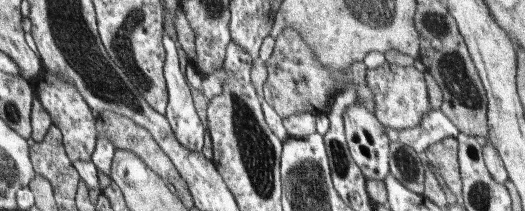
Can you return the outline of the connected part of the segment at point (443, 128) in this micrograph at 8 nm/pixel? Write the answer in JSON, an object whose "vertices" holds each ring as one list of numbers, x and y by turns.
{"vertices":[[431,110,425,115,419,125,408,129,393,129,383,126,385,135,392,144,397,141,412,147,417,153,423,153,445,138,457,138,458,128,439,110]]}

